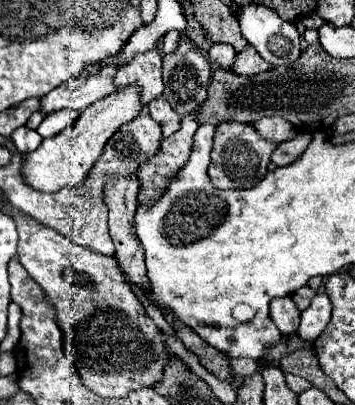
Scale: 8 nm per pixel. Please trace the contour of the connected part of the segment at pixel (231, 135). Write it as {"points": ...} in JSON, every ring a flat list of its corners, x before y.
{"points":[[223,122,215,130,215,144,211,152,209,178,215,188,221,190,243,190,253,188,265,174,269,166,269,156,275,150,275,142,261,138,251,124]]}

